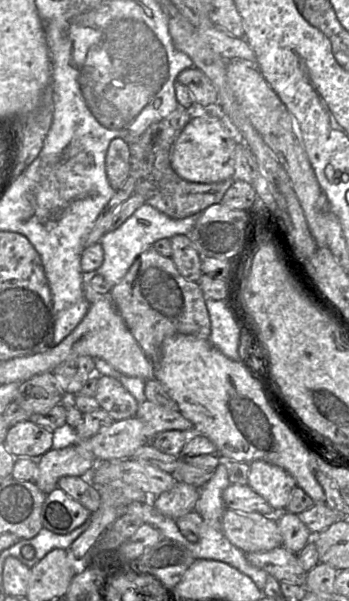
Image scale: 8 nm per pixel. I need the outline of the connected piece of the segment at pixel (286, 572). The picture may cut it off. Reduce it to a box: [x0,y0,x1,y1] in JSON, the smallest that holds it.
[246,546,308,585]

